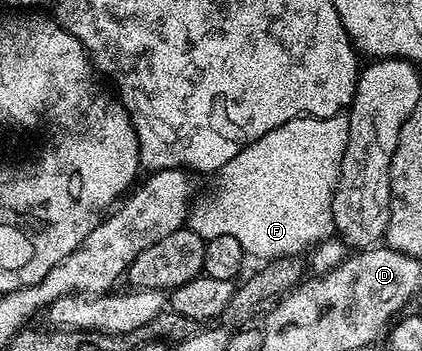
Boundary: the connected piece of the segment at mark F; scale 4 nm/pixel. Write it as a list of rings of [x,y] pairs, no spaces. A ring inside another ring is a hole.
[[[348,112],[336,113],[330,117],[296,117],[287,123],[283,123],[283,127],[275,127],[275,131],[267,131],[267,135],[263,135],[259,139],[250,141],[247,145],[242,145],[240,151],[230,157],[226,165],[222,165],[216,174],[217,186],[213,189],[210,197],[205,197],[201,202],[198,200],[196,204],[189,210],[188,228],[195,231],[195,235],[199,235],[204,241],[211,239],[219,239],[219,235],[231,235],[236,241],[242,245],[243,251],[250,257],[262,257],[262,262],[268,263],[278,257],[296,257],[303,253],[303,249],[308,250],[319,241],[332,238],[335,230],[333,228],[333,196],[337,190],[337,180],[339,179],[339,171],[343,163],[343,151],[347,151],[347,131],[349,130],[349,114]]]

